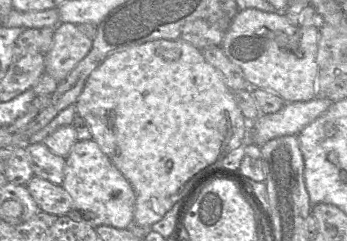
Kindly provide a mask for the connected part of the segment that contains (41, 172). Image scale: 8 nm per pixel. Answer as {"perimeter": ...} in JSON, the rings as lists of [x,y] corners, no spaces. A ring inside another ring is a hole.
{"perimeter":[[[43,142],[25,146],[31,158],[31,168],[37,177],[61,185],[66,158],[54,154]]]}

